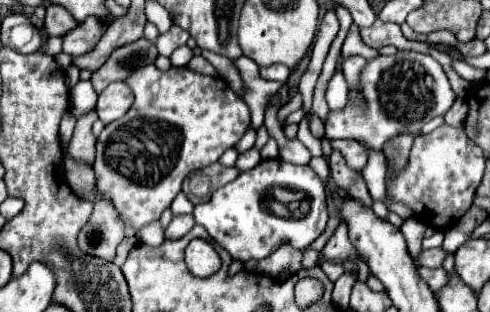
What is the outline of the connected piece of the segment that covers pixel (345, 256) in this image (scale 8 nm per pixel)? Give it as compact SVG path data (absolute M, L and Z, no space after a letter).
M342 223L336 233L332 235L332 239L326 243L326 247L320 251L322 259L326 261L348 261L348 259L354 259L354 261L364 261L362 255L356 251L356 247L350 243L348 239L348 229L346 225Z

